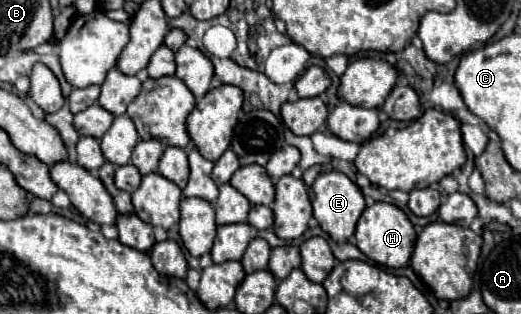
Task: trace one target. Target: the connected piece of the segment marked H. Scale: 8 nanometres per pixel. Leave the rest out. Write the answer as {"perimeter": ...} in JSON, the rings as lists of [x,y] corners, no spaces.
{"perimeter":[[[374,202],[372,206],[368,206],[358,224],[356,224],[356,246],[362,254],[366,254],[372,262],[380,264],[380,266],[388,266],[388,268],[400,268],[404,264],[410,262],[414,244],[416,244],[416,232],[408,220],[408,216],[396,208],[394,204],[388,202]]]}

